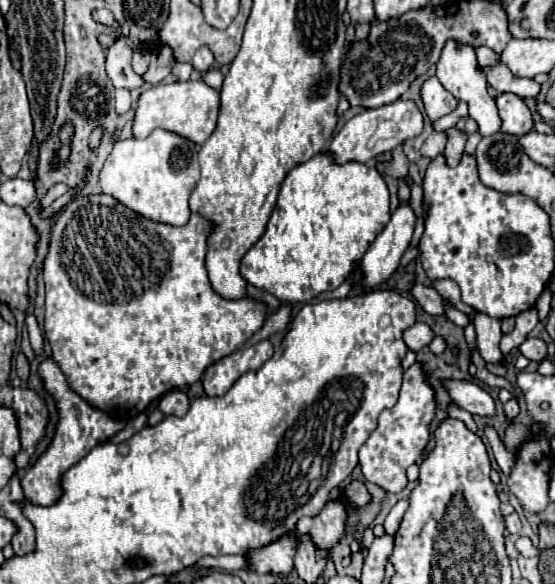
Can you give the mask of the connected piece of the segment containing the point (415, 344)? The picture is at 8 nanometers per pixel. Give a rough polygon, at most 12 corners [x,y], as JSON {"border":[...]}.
{"border":[[414,323],[404,331],[412,351],[430,345],[434,331],[426,323]]}

